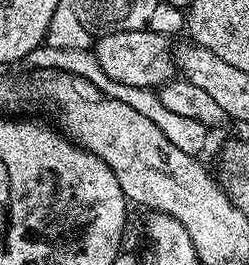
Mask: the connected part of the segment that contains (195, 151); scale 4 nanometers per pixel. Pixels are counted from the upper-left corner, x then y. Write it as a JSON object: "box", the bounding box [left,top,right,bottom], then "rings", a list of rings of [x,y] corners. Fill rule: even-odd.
{"box":[23,44,207,156],"rings":[[[42,44],[36,46],[31,52],[27,52],[27,56],[23,60],[23,66],[26,66],[29,70],[33,70],[29,72],[66,70],[68,74],[78,74],[83,80],[89,80],[91,84],[95,84],[95,88],[103,91],[108,98],[123,100],[123,104],[131,104],[131,108],[135,108],[135,112],[143,112],[143,116],[147,116],[147,120],[155,123],[163,132],[163,136],[167,136],[167,140],[171,140],[171,144],[175,144],[175,148],[183,148],[183,152],[194,156],[202,153],[200,150],[205,146],[207,127],[195,120],[186,120],[184,116],[175,116],[175,112],[167,112],[167,108],[163,108],[160,97],[152,89],[131,88],[130,86],[124,86],[115,80],[111,80],[103,72],[103,68],[99,68],[96,57],[89,50],[55,48],[48,44]]]}

